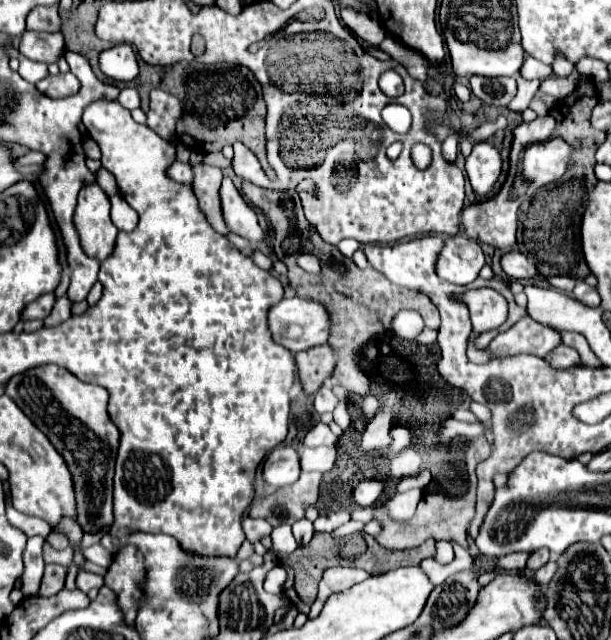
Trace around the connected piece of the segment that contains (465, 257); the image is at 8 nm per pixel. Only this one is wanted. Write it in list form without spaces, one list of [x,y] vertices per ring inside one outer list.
[[[465,235],[445,239],[445,247],[437,261],[437,275],[457,285],[469,285],[479,277],[485,265],[485,253],[481,245]]]

